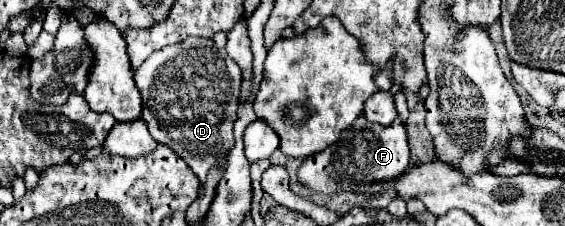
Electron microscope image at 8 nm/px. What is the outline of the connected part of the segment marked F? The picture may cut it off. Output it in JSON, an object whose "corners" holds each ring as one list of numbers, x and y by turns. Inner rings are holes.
{"corners":[[364,115,354,121,350,129,342,133,338,143,330,145,326,151,310,155,298,169,300,183,316,195,334,195,352,191,354,185,366,185,372,181,386,181,400,177,408,169,410,147,406,127,394,121,390,127,370,123]]}

